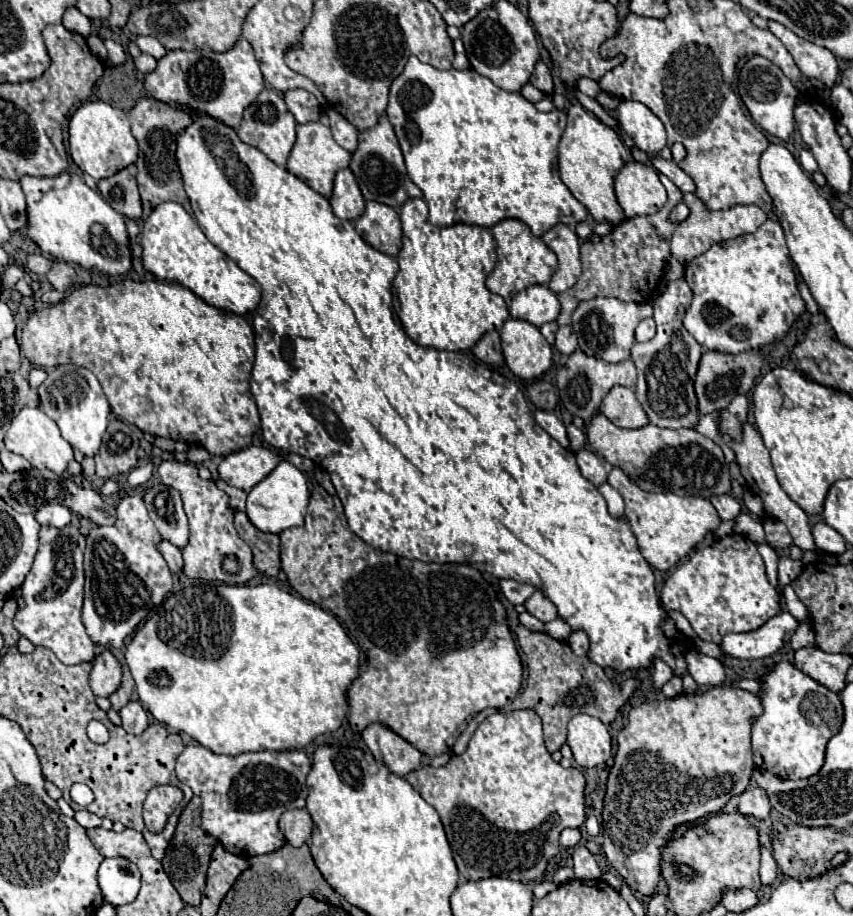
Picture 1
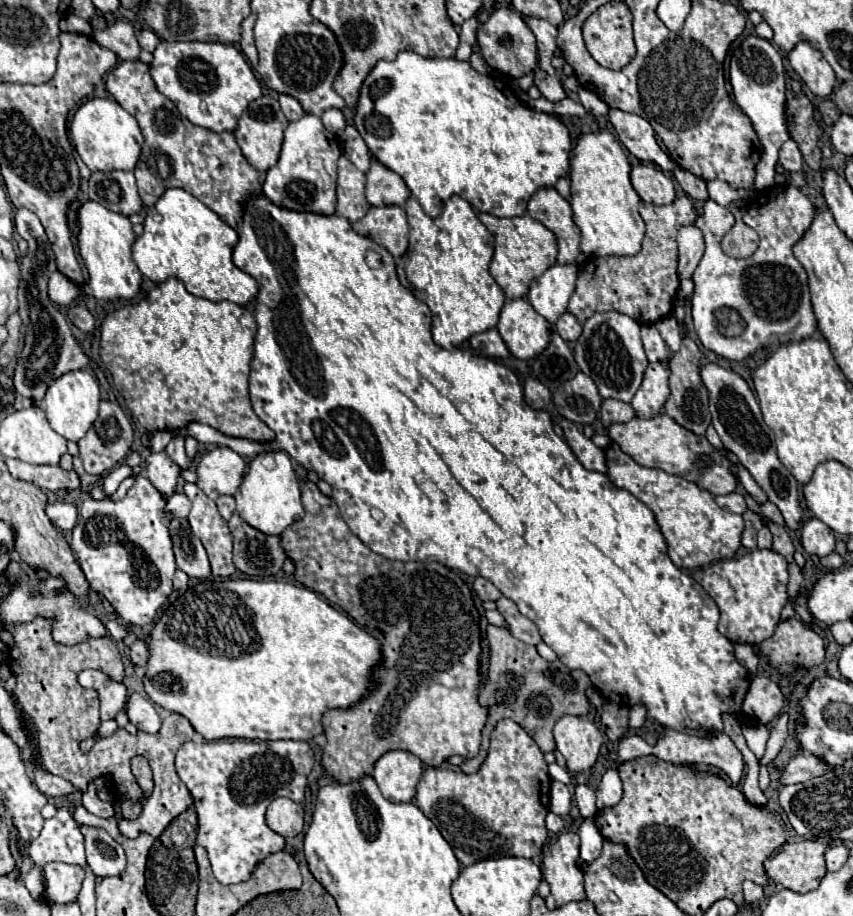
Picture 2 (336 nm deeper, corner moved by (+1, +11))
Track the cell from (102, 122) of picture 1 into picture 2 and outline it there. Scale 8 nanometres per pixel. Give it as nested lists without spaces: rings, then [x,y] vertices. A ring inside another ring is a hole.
[[[88,99],[74,113],[70,125],[70,139],[80,155],[80,159],[88,165],[90,171],[114,171],[124,169],[132,171],[138,163],[142,149],[142,133],[136,119],[124,111],[114,99]]]

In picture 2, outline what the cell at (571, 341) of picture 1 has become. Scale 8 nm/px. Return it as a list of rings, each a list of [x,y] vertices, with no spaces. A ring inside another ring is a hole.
[[[564,313],[556,323],[556,331],[564,341],[576,341],[582,333],[582,325],[572,313]]]

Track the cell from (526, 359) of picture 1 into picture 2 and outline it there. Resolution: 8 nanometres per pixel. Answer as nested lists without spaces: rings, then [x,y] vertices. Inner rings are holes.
[[[524,297],[504,303],[496,329],[518,359],[532,359],[550,343],[550,323]]]

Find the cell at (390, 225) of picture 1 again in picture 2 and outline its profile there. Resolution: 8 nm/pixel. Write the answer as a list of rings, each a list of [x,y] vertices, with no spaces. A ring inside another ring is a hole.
[[[398,205],[386,207],[370,207],[368,213],[352,223],[354,231],[370,237],[384,249],[388,249],[394,257],[402,257],[408,247],[408,223],[406,213]]]

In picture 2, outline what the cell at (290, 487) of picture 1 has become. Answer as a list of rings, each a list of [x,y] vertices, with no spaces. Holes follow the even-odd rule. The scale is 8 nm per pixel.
[[[268,451],[260,453],[248,467],[248,473],[234,493],[236,511],[240,517],[252,525],[254,529],[270,535],[280,535],[288,525],[302,519],[304,507],[300,501],[300,485],[296,473],[292,469],[290,457],[284,451]]]

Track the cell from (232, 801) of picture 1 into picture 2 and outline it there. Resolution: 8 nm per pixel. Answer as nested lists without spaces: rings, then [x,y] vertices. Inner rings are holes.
[[[225,738],[219,741],[188,741],[176,753],[176,771],[192,793],[198,813],[198,845],[208,851],[214,877],[224,883],[242,883],[254,871],[254,865],[266,855],[284,849],[286,841],[266,825],[266,807],[276,797],[302,801],[308,785],[308,773],[314,765],[314,751],[306,741],[260,741]]]

